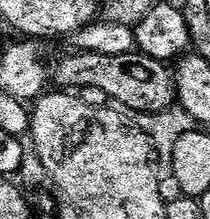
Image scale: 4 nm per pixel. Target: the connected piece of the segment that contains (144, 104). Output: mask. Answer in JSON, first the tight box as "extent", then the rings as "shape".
{"extent":[50,51,177,115],"shape":[[[79,51],[69,54],[69,57],[62,58],[50,69],[51,80],[55,84],[57,81],[61,90],[79,91],[82,88],[96,87],[106,93],[109,102],[117,106],[125,105],[136,113],[142,113],[141,115],[160,113],[173,108],[177,100],[173,70],[163,61],[150,59],[139,51],[126,55],[94,55]]]}

